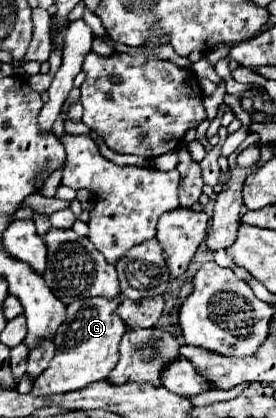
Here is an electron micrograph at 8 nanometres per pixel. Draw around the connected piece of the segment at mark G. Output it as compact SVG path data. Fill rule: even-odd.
M122 295L114 299L90 297L78 299L66 307L66 321L58 327L54 335L56 355L52 357L48 369L34 379L32 393L36 397L76 391L108 377L108 373L118 363L118 343L126 331L124 321L116 315L116 307L120 305L120 301Z

